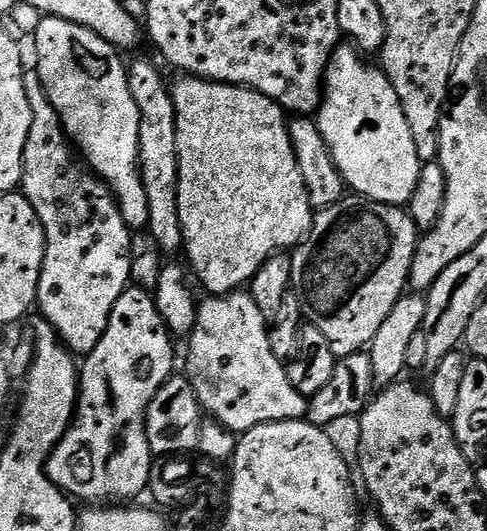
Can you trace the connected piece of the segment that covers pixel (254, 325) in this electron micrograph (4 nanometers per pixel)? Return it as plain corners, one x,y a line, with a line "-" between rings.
233,292
208,296
196,307
196,323
187,335
188,370
186,376
192,381
194,392
200,401
200,409
209,419
215,420
239,436
250,428
267,422
294,422
303,419
308,412
309,399
303,398
290,384
285,363
270,352
269,319
254,304
251,293

